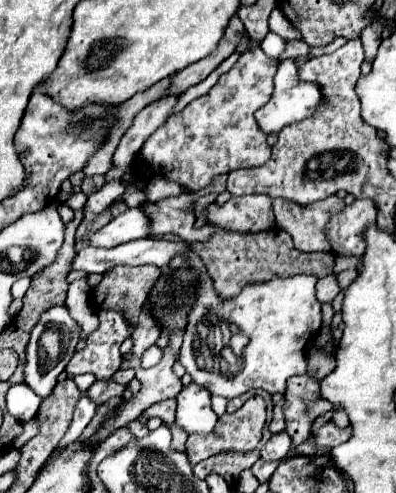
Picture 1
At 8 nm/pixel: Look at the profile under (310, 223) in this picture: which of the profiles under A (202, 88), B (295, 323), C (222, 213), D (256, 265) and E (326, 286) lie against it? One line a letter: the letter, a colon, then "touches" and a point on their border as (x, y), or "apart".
A: apart
B: apart
C: touches (273, 212)
D: touches (294, 244)
E: apart

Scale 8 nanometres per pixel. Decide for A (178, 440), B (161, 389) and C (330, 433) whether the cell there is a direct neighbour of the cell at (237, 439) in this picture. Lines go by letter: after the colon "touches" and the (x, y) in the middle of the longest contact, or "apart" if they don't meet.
A: touches (185, 444)
B: apart
C: apart

